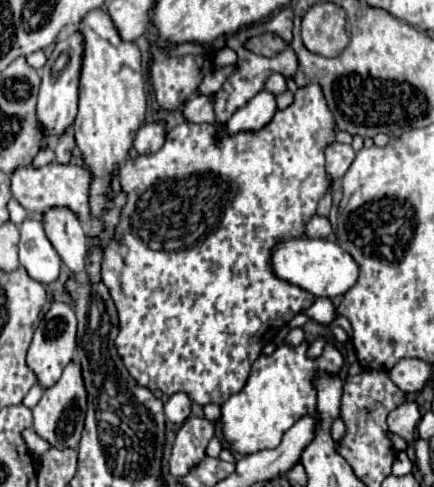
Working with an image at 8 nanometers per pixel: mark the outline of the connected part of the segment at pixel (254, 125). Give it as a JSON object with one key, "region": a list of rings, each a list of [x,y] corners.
{"region":[[[262,90],[244,108],[234,112],[234,116],[224,124],[224,132],[216,134],[216,140],[224,138],[226,134],[238,134],[242,130],[262,130],[262,126],[266,126],[266,122],[270,122],[274,114],[276,98],[270,92]]]}

